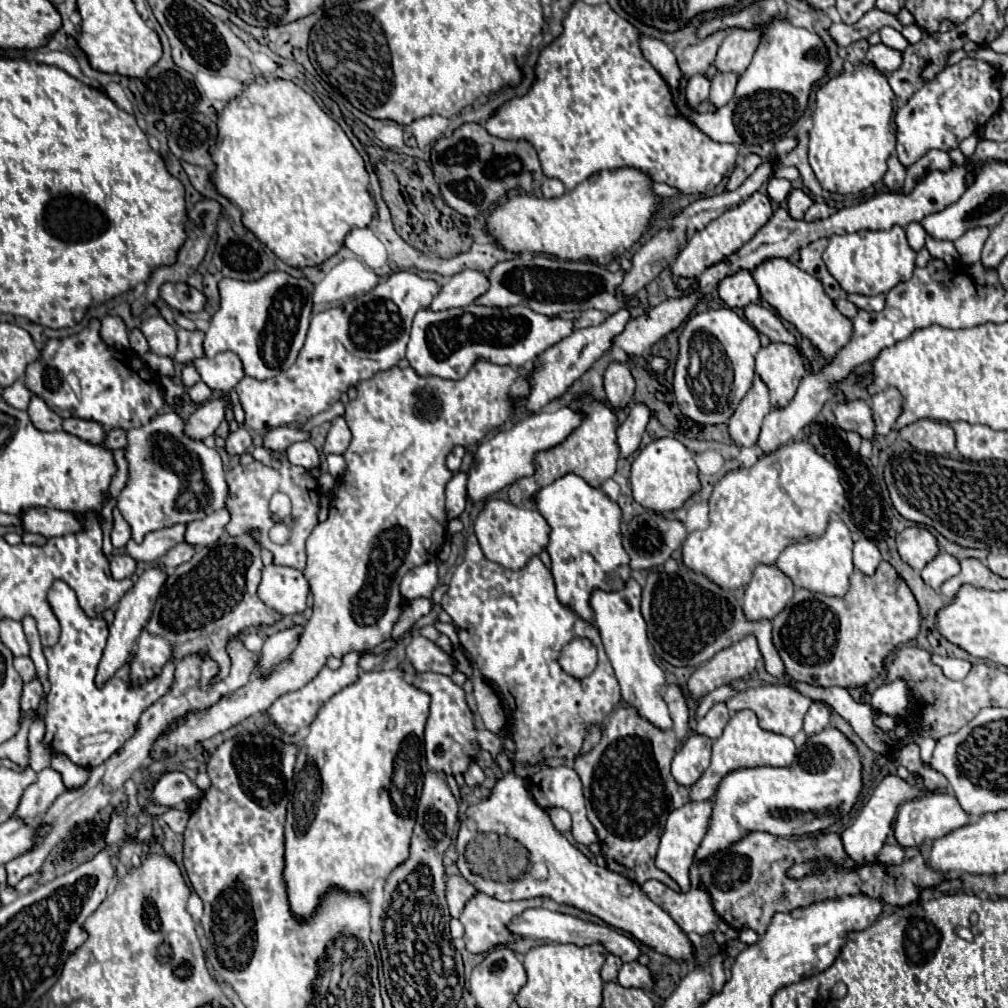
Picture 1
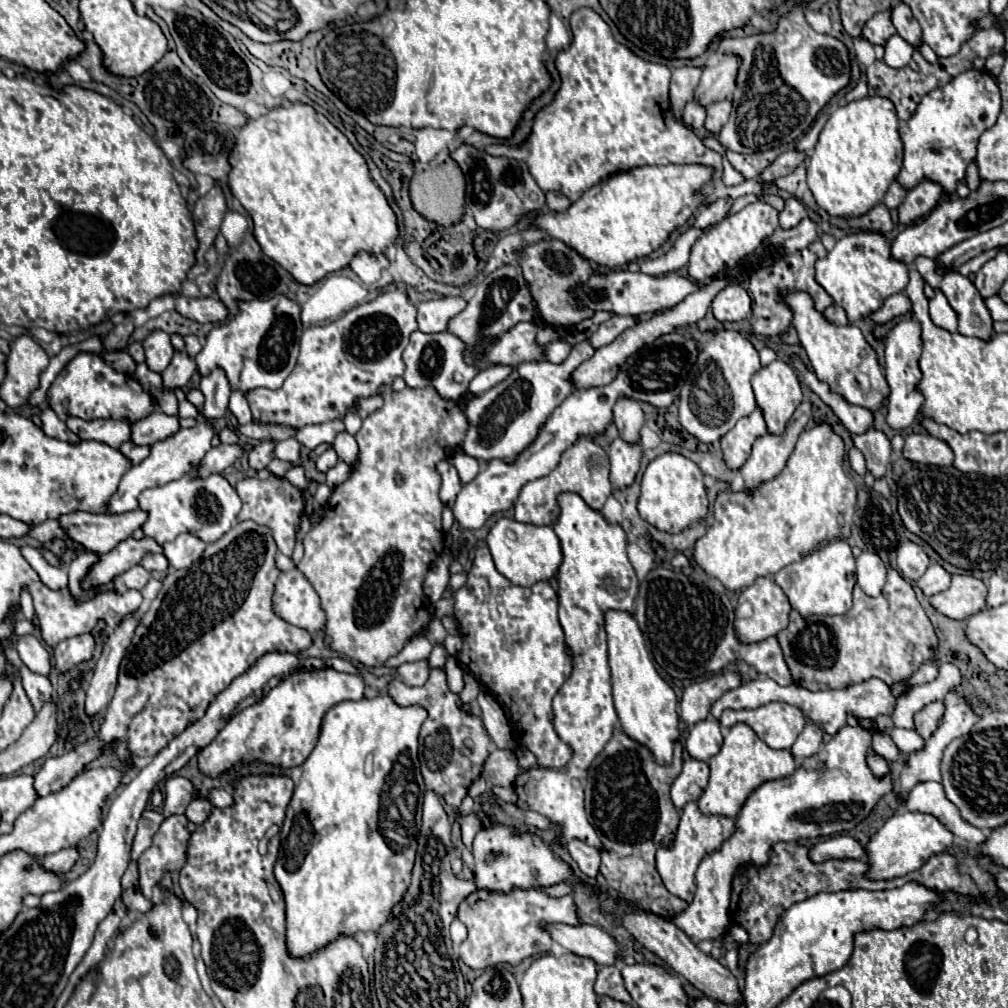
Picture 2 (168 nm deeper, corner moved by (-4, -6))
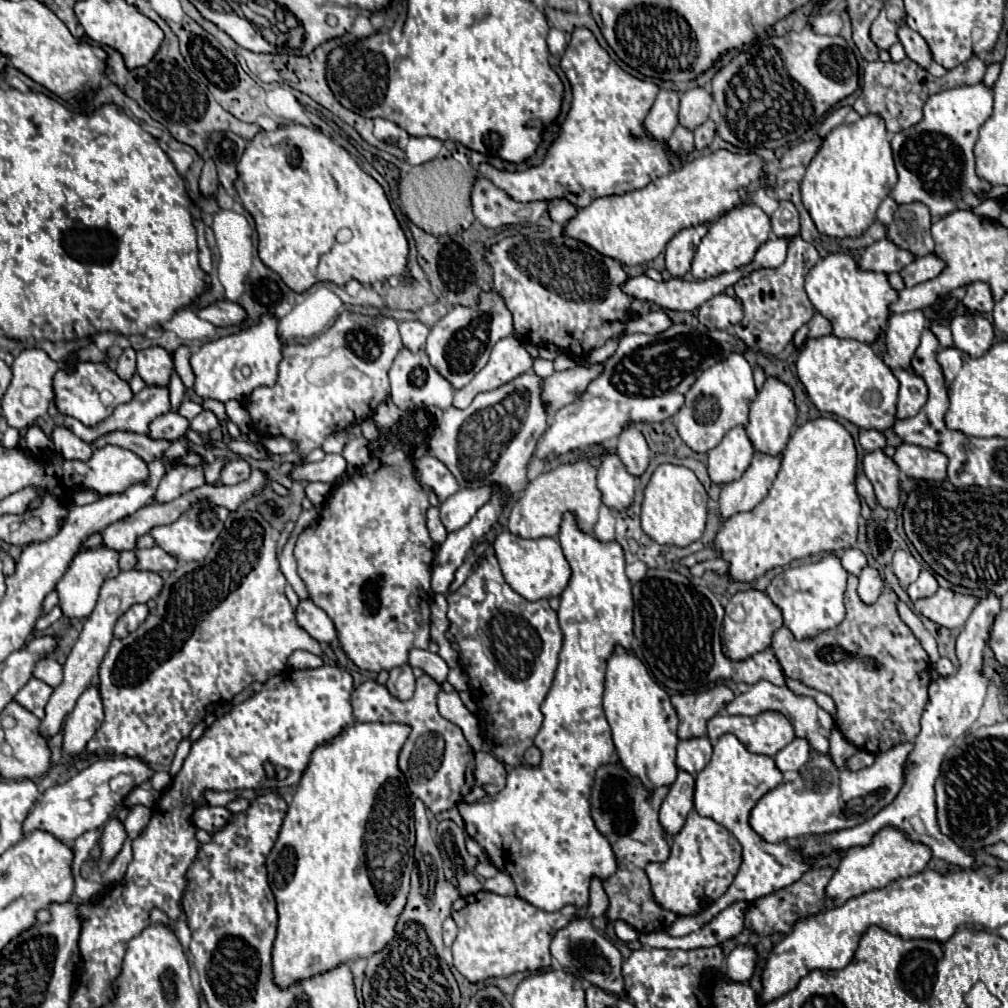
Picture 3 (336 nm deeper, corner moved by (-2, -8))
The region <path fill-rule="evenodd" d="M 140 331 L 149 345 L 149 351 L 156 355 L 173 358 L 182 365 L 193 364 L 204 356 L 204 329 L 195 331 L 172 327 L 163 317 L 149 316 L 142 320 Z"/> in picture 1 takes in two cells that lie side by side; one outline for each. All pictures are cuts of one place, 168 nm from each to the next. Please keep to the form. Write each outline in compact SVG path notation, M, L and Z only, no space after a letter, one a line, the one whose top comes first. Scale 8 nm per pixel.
M161 315L149 316L142 320L140 331L146 337L149 351L173 358L177 350L176 327L169 325Z
M176 327L177 350L173 354L174 362L182 365L193 364L194 360L204 356L203 342L204 329L198 328L195 331L188 331Z

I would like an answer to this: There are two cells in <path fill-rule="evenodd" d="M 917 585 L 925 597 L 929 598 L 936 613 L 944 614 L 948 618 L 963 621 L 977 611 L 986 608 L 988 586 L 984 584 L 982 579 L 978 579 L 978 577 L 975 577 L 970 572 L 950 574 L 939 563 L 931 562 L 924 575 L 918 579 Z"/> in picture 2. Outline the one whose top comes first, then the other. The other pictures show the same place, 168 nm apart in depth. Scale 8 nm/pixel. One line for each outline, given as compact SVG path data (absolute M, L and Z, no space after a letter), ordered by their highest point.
M931 562L924 575L918 579L917 585L925 597L930 598L936 593L946 591L951 585L952 576L953 574L950 574L942 565Z
M970 572L953 574L951 585L929 598L936 613L963 621L986 608L988 586Z

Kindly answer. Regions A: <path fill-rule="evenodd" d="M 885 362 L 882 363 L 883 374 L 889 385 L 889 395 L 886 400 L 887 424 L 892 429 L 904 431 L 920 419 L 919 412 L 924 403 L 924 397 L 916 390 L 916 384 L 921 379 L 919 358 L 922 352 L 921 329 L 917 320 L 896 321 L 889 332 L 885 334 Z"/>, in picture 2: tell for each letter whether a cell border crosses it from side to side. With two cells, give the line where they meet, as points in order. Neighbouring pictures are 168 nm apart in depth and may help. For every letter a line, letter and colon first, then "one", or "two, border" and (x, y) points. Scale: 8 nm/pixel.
A: one

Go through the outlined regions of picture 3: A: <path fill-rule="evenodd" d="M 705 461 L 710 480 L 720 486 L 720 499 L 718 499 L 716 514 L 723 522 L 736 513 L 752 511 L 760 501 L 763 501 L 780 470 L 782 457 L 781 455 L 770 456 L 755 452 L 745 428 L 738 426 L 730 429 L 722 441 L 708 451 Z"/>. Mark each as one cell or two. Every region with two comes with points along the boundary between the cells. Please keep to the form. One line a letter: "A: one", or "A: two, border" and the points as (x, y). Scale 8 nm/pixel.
A: two, border (755, 452), (744, 472), (738, 478), (720, 486)

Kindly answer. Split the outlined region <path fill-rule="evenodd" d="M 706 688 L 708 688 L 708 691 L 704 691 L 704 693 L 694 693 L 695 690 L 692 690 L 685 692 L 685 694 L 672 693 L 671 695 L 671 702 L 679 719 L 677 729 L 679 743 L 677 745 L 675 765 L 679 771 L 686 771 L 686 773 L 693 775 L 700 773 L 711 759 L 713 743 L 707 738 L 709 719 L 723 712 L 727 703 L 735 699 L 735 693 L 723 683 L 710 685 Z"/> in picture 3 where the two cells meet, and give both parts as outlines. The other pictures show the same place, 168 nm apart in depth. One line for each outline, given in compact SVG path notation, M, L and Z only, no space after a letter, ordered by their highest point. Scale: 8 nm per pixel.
M717 683L710 685L708 691L704 693L694 693L695 690L683 693L672 693L671 702L676 709L676 714L679 719L677 735L679 740L695 739L702 736L707 736L707 723L718 713L723 712L727 703L735 699L735 693L731 691L727 685Z
M707 736L679 740L675 757L676 768L693 775L698 774L709 763L712 750L713 743Z

